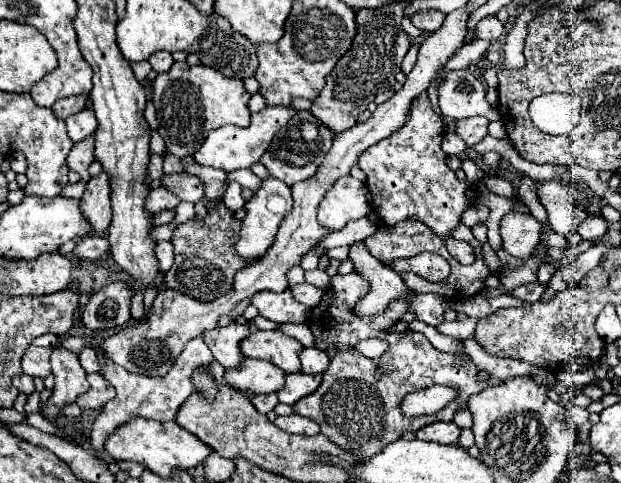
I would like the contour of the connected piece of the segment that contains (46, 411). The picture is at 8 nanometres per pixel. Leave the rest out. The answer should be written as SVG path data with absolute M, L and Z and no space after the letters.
M67 349L53 351L51 369L55 375L55 387L51 391L49 403L43 407L43 417L49 421L59 417L63 413L63 407L75 403L77 397L89 389L77 355L69 353Z

